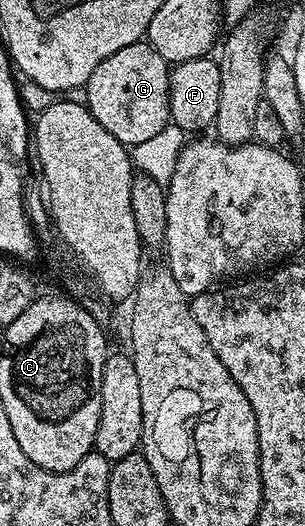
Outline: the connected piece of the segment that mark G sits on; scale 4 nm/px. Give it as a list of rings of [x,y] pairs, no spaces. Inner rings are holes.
[[[148,40],[136,41],[131,43],[131,47],[123,47],[123,51],[115,51],[115,55],[103,59],[103,63],[99,63],[99,67],[95,67],[95,71],[91,71],[91,79],[87,79],[87,83],[83,86],[84,104],[89,106],[91,115],[95,115],[98,123],[107,127],[107,131],[111,131],[111,135],[115,135],[115,139],[119,139],[119,143],[123,143],[127,147],[134,147],[153,138],[170,124],[170,72],[170,62],[165,61],[163,55],[159,55],[159,51],[155,51],[155,47],[149,45]]]

